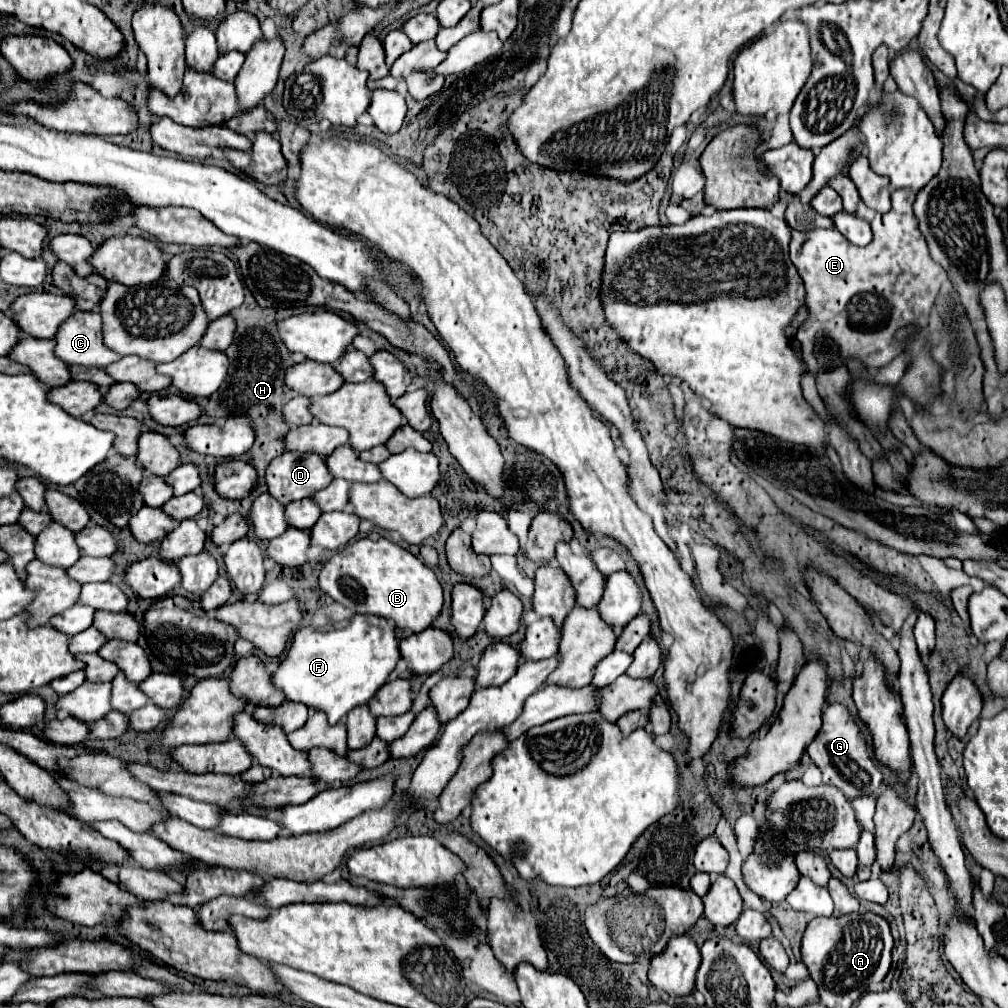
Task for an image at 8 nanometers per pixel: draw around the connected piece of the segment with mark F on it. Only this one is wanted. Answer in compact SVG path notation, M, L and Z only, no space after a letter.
M355 615L331 629L301 627L279 667L271 673L271 683L287 701L303 703L327 715L329 725L341 721L353 707L365 705L387 681L399 661L399 641L395 629L375 615Z

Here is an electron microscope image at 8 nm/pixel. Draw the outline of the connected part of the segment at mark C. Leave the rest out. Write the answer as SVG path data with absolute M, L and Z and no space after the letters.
M75 311L67 321L59 325L55 335L55 355L67 365L83 367L107 367L109 363L121 359L103 347L99 325L101 317L97 311Z

